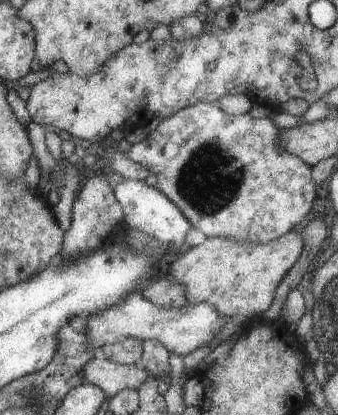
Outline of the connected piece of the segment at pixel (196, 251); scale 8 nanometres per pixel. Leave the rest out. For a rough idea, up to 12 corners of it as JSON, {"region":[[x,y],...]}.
{"region":[[205,238],[169,264],[187,303],[253,320],[301,248]]}

